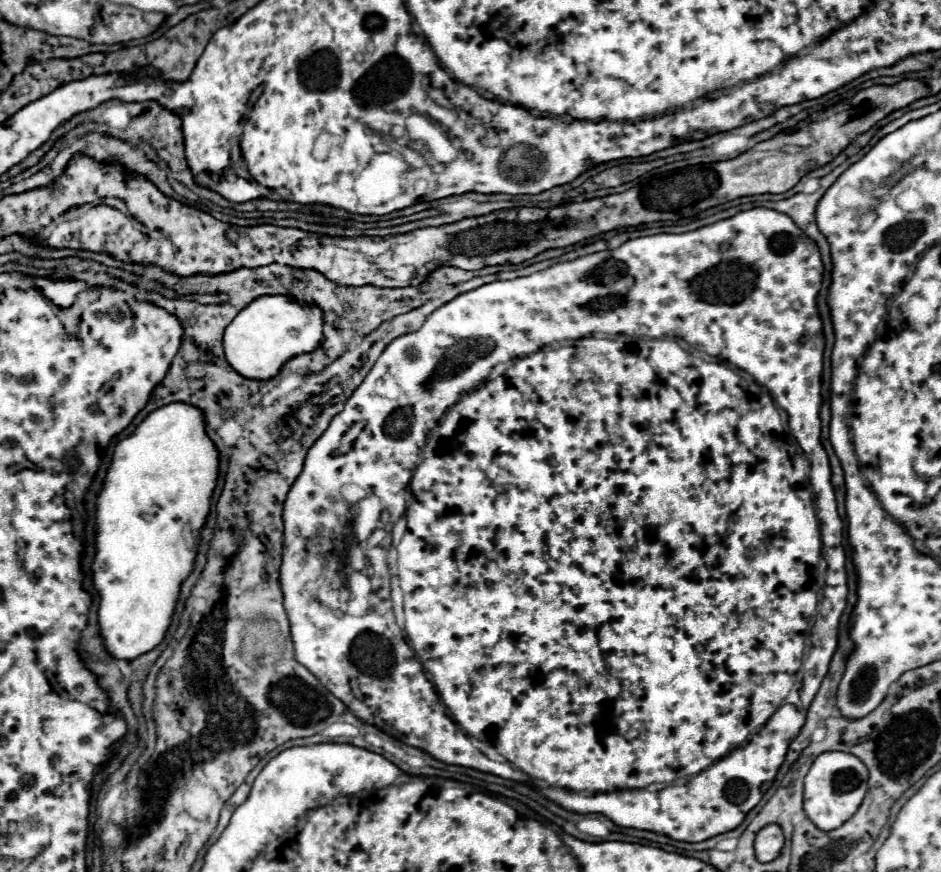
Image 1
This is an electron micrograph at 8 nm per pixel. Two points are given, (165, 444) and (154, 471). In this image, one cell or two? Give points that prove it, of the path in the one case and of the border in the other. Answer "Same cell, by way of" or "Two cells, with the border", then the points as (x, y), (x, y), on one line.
Same cell, by way of (160, 457)

